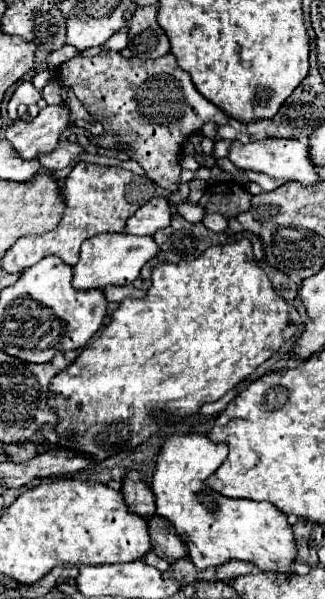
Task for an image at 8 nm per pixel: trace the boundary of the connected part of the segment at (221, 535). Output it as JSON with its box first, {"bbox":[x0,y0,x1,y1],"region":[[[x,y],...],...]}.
{"bbox":[152,425,296,573],"region":[[[192,425],[186,427],[186,433],[164,435],[152,477],[158,515],[168,519],[178,535],[190,545],[190,561],[198,569],[242,559],[252,561],[260,571],[292,573],[290,563],[296,559],[296,543],[286,515],[272,503],[230,499],[206,485],[208,475],[214,475],[226,455],[226,443],[214,443],[206,431]]]}

